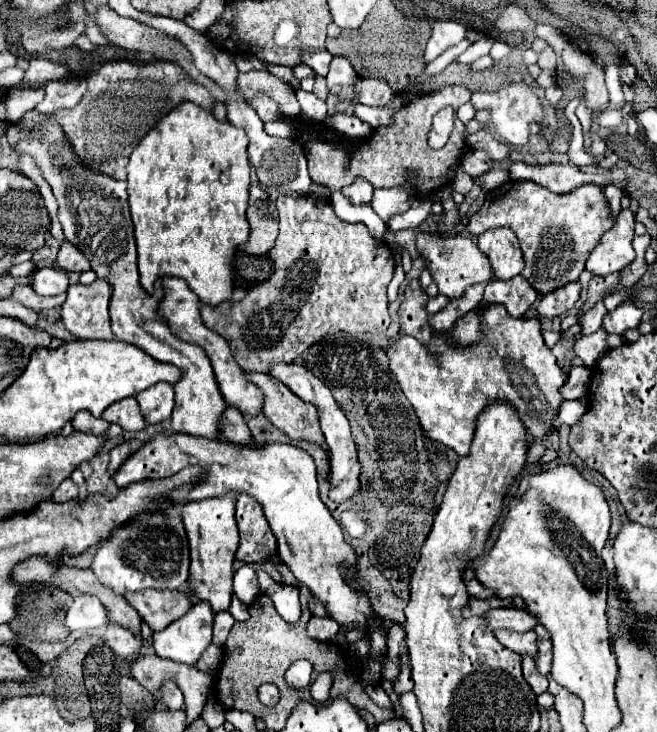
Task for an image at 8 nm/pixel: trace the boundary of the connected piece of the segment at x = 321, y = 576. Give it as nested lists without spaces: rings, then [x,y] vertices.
[[[156,434],[150,442],[142,444],[132,456],[124,460],[124,464],[116,470],[112,480],[116,482],[118,488],[126,488],[132,482],[140,482],[146,478],[158,478],[158,476],[172,476],[178,470],[190,466],[200,466],[204,472],[208,472],[206,482],[200,486],[184,486],[176,492],[172,492],[172,502],[174,504],[186,504],[192,500],[204,500],[204,498],[216,498],[216,496],[226,496],[228,492],[238,494],[248,494],[256,498],[256,502],[262,506],[264,516],[276,536],[278,542],[278,554],[282,562],[292,570],[292,574],[306,584],[312,594],[322,600],[330,612],[330,618],[334,618],[338,624],[358,624],[360,630],[368,630],[368,616],[372,614],[372,608],[368,604],[368,598],[364,592],[356,592],[350,588],[348,582],[352,582],[352,576],[356,576],[356,554],[354,550],[344,542],[342,530],[338,522],[332,518],[330,510],[324,506],[324,502],[318,496],[318,482],[316,482],[316,466],[310,454],[304,450],[292,446],[292,444],[234,444],[230,440],[220,440],[220,438],[200,438],[200,436],[190,436],[190,434]]]

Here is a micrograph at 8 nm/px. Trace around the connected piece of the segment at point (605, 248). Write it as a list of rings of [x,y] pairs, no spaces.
[[[622,210],[616,216],[614,228],[610,228],[600,238],[600,244],[592,250],[586,262],[586,270],[596,276],[606,276],[626,268],[636,258],[632,238],[634,238],[634,214],[632,210]]]

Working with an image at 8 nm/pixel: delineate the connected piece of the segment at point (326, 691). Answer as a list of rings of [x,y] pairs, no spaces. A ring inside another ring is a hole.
[[[328,672],[320,674],[316,678],[316,682],[310,686],[310,692],[312,692],[312,698],[316,702],[328,702],[330,698],[330,684],[332,684],[332,676]]]

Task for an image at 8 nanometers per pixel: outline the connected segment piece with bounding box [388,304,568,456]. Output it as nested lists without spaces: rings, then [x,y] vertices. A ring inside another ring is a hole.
[[[496,304],[478,312],[478,316],[484,338],[472,348],[456,348],[448,344],[446,334],[434,334],[430,350],[438,356],[410,336],[400,336],[388,350],[392,374],[412,402],[422,430],[432,442],[452,448],[458,456],[468,454],[478,414],[492,402],[514,406],[530,438],[544,440],[554,430],[556,414],[564,402],[560,388],[568,380],[568,374],[544,344],[538,318],[512,318],[504,306]]]

